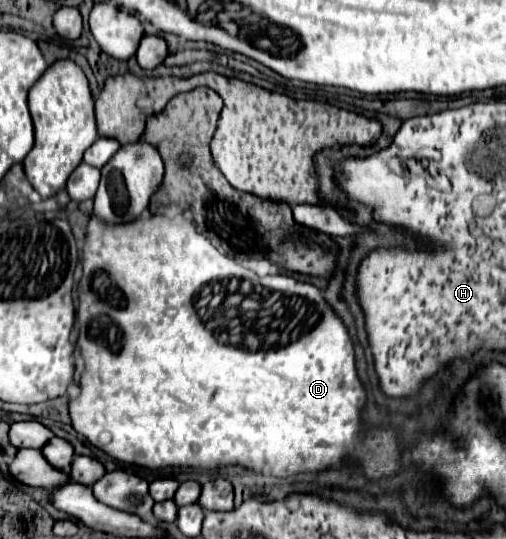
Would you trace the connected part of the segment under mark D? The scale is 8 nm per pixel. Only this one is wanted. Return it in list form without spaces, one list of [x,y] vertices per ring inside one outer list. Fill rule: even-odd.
[[[92,215],[86,227],[86,239],[82,247],[82,279],[78,301],[78,345],[84,357],[84,373],[80,375],[80,395],[76,399],[70,399],[68,411],[72,427],[92,445],[106,451],[110,457],[152,469],[166,465],[218,467],[236,461],[248,469],[252,467],[254,471],[272,477],[320,471],[322,467],[336,465],[346,455],[346,451],[356,453],[362,459],[362,471],[374,479],[398,473],[406,465],[408,457],[398,455],[392,431],[374,431],[368,433],[366,443],[360,441],[360,407],[364,405],[364,389],[360,387],[356,375],[354,347],[346,327],[326,305],[320,289],[310,283],[296,281],[288,275],[254,277],[254,271],[244,269],[232,259],[222,257],[222,253],[206,237],[202,237],[196,227],[182,215],[174,219],[168,219],[164,215],[152,215],[148,219],[138,217],[138,221],[134,219],[122,225],[104,223],[96,215]]]

